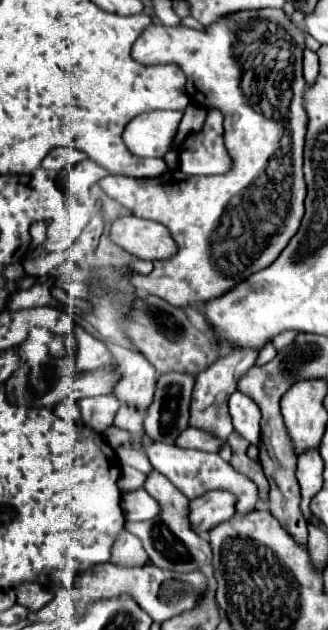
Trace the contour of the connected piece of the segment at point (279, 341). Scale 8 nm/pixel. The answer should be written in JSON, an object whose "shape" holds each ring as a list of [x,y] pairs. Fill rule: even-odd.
{"shape":[[[285,331],[278,336],[276,336],[272,342],[273,345],[275,346],[275,349],[277,352],[281,352],[283,348],[286,348],[297,336],[298,332],[295,331]]]}

